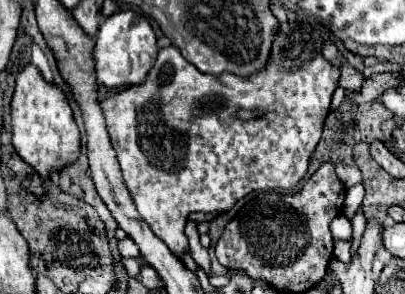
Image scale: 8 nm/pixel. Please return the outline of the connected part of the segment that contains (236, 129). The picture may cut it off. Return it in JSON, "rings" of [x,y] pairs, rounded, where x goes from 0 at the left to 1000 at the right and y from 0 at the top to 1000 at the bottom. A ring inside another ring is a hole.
{"rings":[[[741,54],[736,68],[691,88],[662,238],[632,252],[632,265],[583,265],[578,252],[523,265],[519,252],[484,238],[484,224],[474,224],[430,156],[400,163],[351,286],[321,293],[247,347],[306,626],[351,748],[430,864],[444,871],[464,844],[454,803],[464,728],[553,724],[622,646],[726,639],[760,585],[760,544],[790,483],[795,422],[815,374],[835,265],[840,238],[795,197],[795,122],[785,88]],[[519,327],[543,327],[543,361],[523,361]],[[622,361],[642,361],[642,374],[657,381],[652,401],[622,415],[583,408],[588,367]]]}

